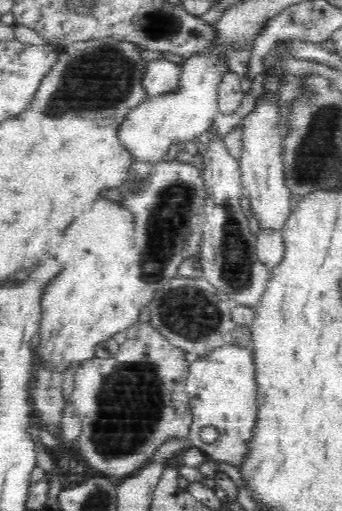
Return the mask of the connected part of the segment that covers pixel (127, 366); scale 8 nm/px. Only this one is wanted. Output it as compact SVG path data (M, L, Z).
M150 321L135 322L126 331L125 341L119 345L115 356L96 356L75 370L74 389L70 396L71 405L81 419L81 433L78 436L78 457L89 465L89 469L101 473L102 477L120 483L133 476L148 464L155 450L166 439L173 436L187 438L187 428L192 422L188 396L184 383L188 376L189 362L181 348L167 341Z

